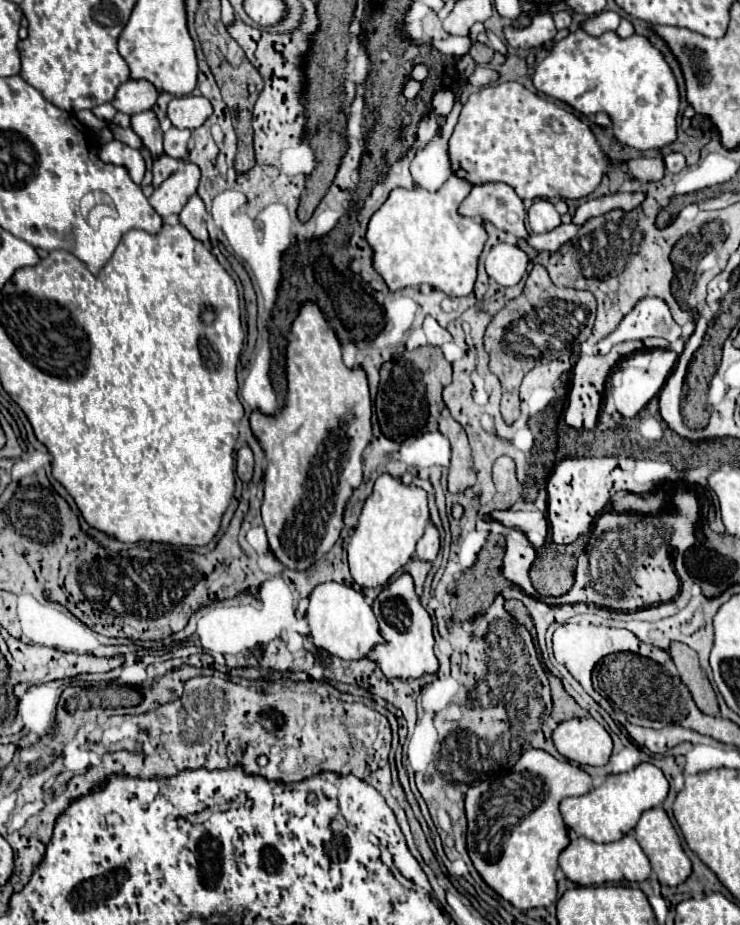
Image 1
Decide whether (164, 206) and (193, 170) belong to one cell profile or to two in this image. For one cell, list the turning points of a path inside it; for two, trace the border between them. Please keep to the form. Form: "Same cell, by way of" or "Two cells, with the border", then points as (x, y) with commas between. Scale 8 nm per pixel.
Same cell, by way of (185, 189)

